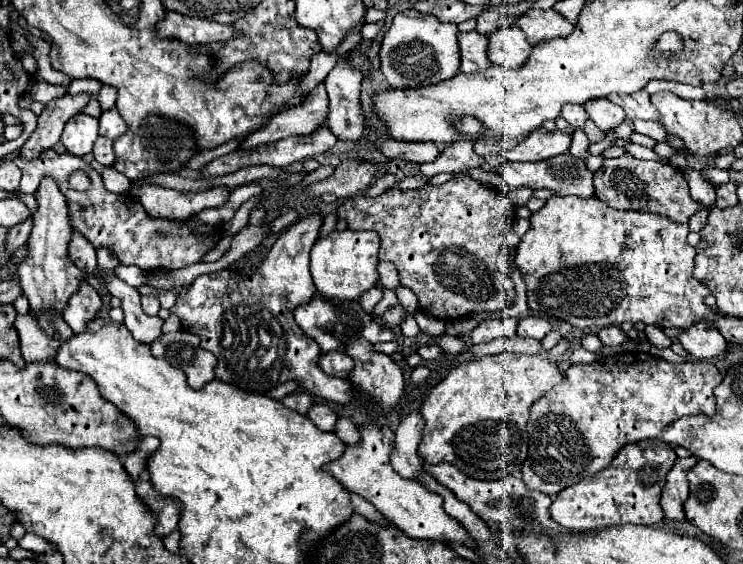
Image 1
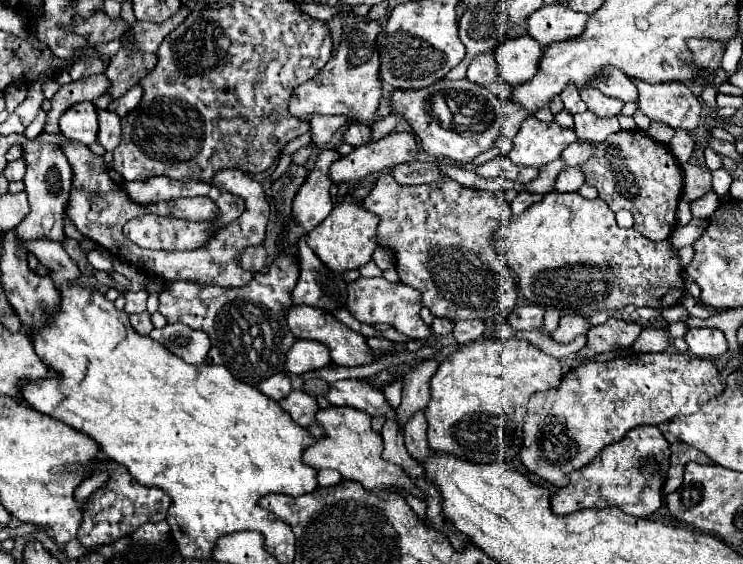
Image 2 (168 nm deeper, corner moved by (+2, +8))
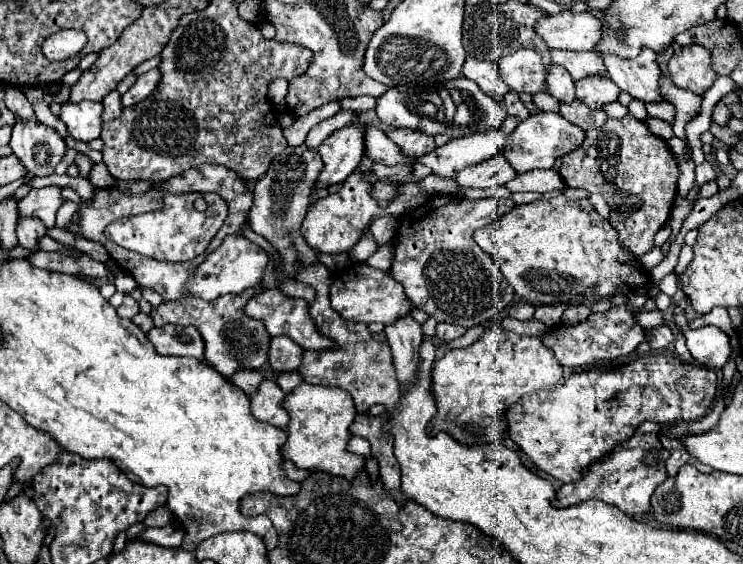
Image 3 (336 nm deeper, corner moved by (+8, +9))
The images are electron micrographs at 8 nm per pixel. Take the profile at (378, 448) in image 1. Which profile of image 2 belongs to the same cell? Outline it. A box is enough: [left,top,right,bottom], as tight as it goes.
[303,407,423,499]

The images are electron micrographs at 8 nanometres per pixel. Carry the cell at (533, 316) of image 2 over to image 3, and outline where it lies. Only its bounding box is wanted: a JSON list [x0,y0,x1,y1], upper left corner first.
[509,302,535,320]

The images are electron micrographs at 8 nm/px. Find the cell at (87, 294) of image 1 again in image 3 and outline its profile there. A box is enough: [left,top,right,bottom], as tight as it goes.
[17,218,47,252]

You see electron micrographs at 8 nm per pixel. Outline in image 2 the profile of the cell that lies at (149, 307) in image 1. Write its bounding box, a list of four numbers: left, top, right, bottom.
[125,289,147,313]

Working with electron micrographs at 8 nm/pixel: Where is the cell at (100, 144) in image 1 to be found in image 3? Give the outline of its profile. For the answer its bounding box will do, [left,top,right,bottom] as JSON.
[101,90,121,122]

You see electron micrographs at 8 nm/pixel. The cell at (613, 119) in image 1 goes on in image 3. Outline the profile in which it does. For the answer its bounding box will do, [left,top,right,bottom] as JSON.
[575,78,619,110]

